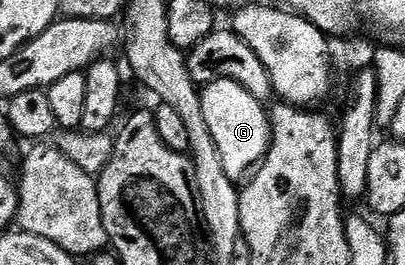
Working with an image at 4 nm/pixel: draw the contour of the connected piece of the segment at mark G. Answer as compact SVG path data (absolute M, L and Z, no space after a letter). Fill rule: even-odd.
M226 78L205 85L201 90L201 99L207 128L211 128L211 137L215 140L215 148L219 148L227 176L234 180L244 179L269 151L269 114L261 107L264 106L262 99L251 96L247 88Z

